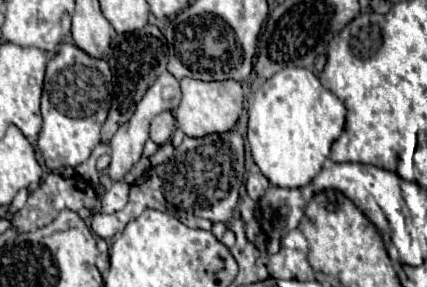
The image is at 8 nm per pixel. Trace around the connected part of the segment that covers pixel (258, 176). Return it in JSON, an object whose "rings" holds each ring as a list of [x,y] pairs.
{"rings":[[[255,171],[255,173],[249,175],[249,179],[247,179],[247,193],[249,193],[249,197],[253,201],[257,201],[267,189],[269,189],[269,181],[267,181],[267,177],[261,171]]]}

